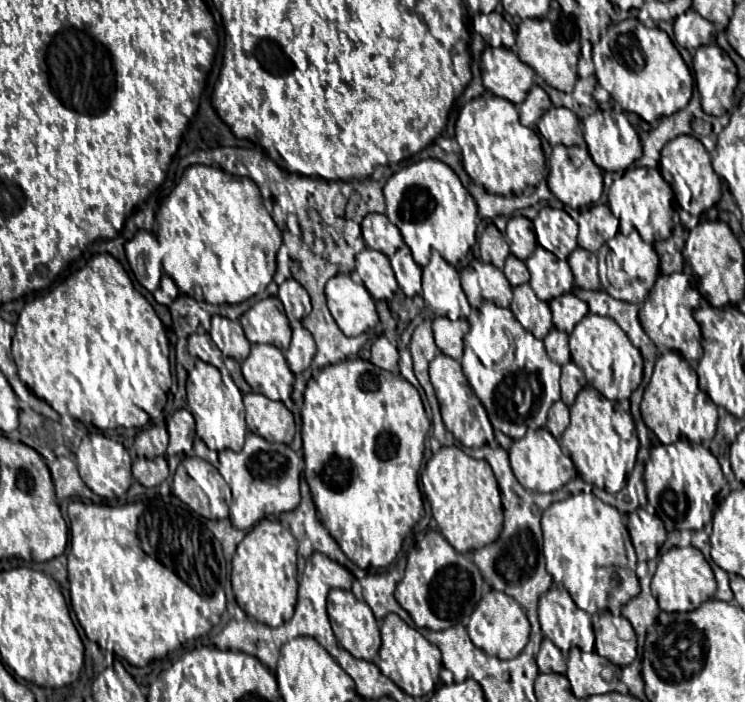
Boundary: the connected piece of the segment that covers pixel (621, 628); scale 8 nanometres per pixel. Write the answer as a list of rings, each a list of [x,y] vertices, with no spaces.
[[[602,613],[594,623],[596,651],[616,667],[624,667],[636,659],[636,635],[624,617]]]

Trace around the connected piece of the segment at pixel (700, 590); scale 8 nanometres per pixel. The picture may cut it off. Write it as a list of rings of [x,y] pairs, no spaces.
[[[692,545],[690,547],[672,547],[658,561],[658,569],[652,577],[652,589],[654,589],[654,595],[656,595],[662,611],[666,611],[666,613],[694,611],[700,603],[714,597],[716,579],[714,579],[714,573],[710,569],[708,561],[700,553],[700,549],[696,549]]]

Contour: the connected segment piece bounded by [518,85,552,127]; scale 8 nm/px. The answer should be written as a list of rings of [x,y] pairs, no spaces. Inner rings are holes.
[[[534,85],[532,89],[530,89],[530,93],[528,93],[528,97],[526,97],[526,101],[518,107],[518,111],[520,111],[520,121],[522,121],[522,125],[526,125],[526,127],[532,127],[548,109],[552,107],[552,103],[550,103],[550,97],[544,93],[544,89],[542,87],[538,87],[538,85]]]

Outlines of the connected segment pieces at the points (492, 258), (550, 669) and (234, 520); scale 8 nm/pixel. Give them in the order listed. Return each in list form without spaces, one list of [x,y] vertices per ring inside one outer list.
[[[490,223],[490,225],[486,227],[486,231],[482,233],[482,237],[478,239],[478,243],[480,243],[482,261],[492,263],[492,265],[496,265],[498,269],[502,269],[506,257],[510,255],[510,249],[508,249],[508,243],[504,241],[502,233],[496,229],[496,225]]]
[[[550,639],[542,641],[536,661],[538,661],[538,667],[542,673],[566,673],[566,661],[564,661],[560,649]]]
[[[254,433],[246,435],[246,443],[242,451],[221,451],[218,454],[219,466],[218,471],[232,489],[232,505],[230,505],[230,521],[238,529],[250,529],[256,521],[264,519],[266,515],[278,515],[284,511],[292,511],[298,507],[300,501],[300,459],[298,455],[284,443],[270,443]]]

